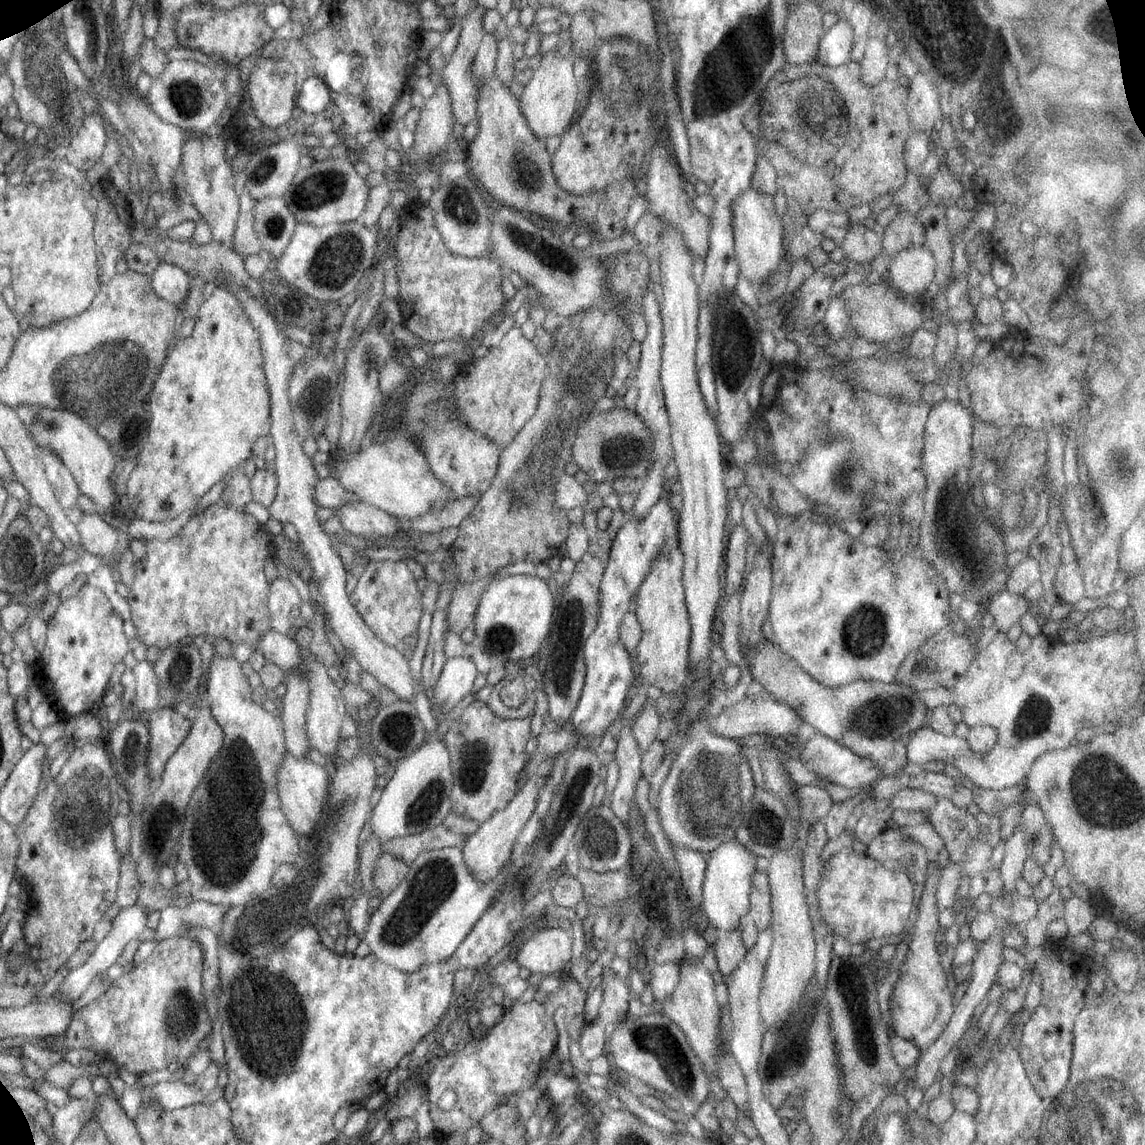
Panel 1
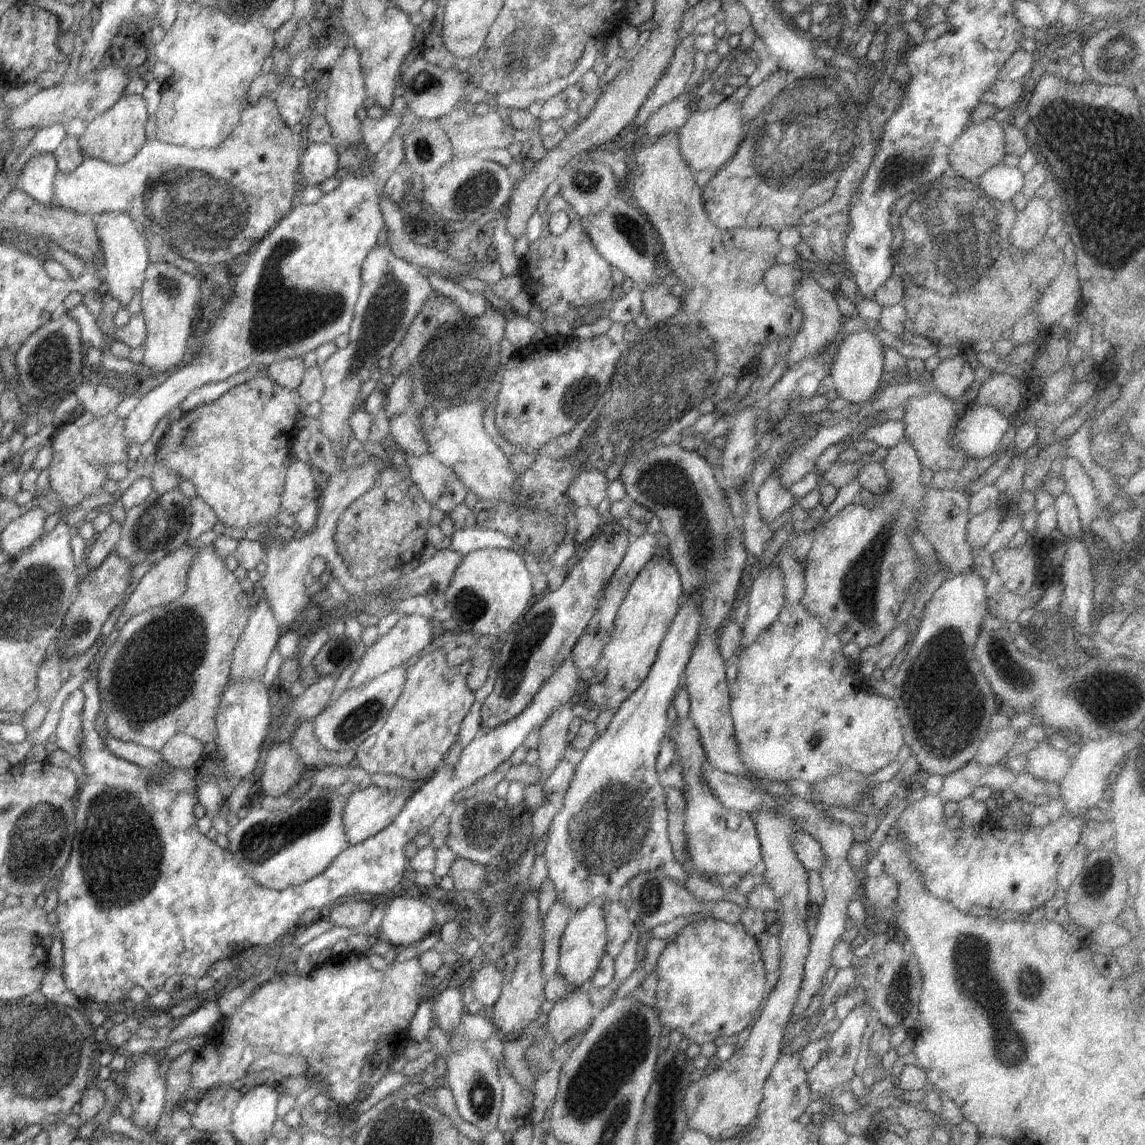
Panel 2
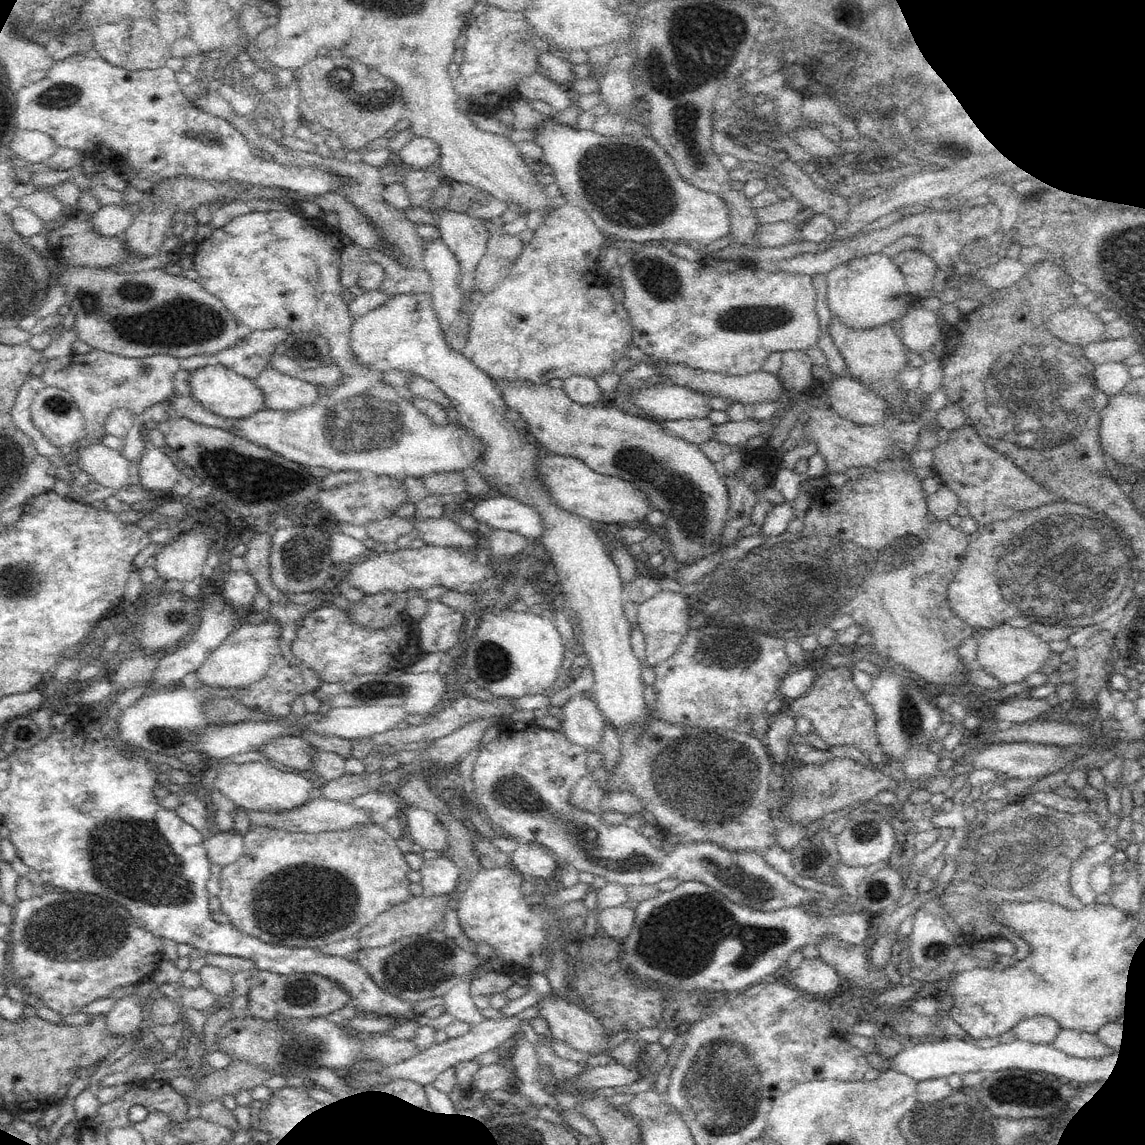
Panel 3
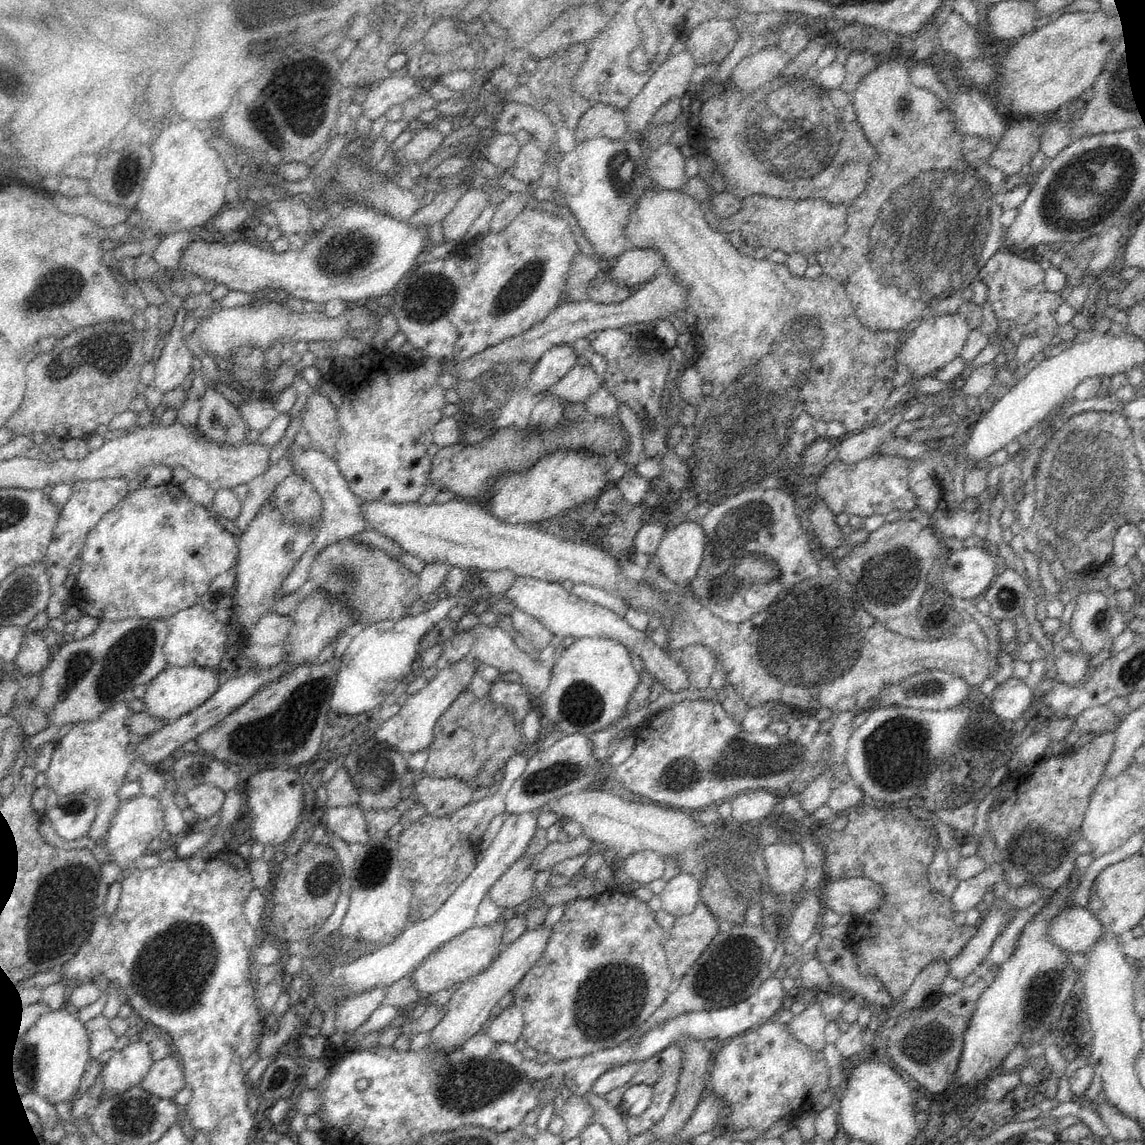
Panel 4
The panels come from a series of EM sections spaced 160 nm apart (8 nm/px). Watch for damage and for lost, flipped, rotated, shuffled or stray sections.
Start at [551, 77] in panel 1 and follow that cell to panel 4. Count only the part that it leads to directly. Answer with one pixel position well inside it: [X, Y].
[935, 343]

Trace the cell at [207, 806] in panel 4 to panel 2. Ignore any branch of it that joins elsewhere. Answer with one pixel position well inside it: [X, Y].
[485, 982]

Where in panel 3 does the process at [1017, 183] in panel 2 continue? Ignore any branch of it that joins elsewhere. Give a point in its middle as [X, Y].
[1110, 379]

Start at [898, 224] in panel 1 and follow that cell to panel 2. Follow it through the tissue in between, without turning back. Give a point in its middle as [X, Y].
[1002, 392]

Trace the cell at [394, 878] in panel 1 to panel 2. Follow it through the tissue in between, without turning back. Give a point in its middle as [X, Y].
[283, 768]

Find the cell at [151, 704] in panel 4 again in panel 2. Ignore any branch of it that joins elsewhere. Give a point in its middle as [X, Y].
[583, 940]

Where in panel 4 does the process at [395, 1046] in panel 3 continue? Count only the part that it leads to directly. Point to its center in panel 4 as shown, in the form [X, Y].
[808, 1027]

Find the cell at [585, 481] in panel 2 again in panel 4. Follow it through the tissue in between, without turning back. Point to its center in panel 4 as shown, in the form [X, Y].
[680, 555]

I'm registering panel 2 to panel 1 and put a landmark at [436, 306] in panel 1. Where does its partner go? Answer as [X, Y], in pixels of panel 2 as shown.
[546, 275]

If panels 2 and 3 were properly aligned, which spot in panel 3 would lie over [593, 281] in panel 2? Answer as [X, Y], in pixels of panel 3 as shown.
[842, 686]

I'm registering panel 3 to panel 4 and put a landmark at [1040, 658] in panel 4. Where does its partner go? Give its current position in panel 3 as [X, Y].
[854, 956]

